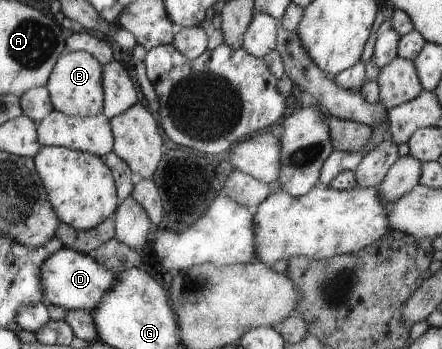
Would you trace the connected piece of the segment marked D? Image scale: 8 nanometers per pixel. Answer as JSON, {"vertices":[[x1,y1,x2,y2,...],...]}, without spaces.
{"vertices":[[65,246,42,263,39,276,43,286,42,301,46,306,54,304,54,306,63,306,66,310,80,309,90,312,95,310,104,298,105,292,108,292,117,282,114,271,102,266,90,255,76,252]]}

